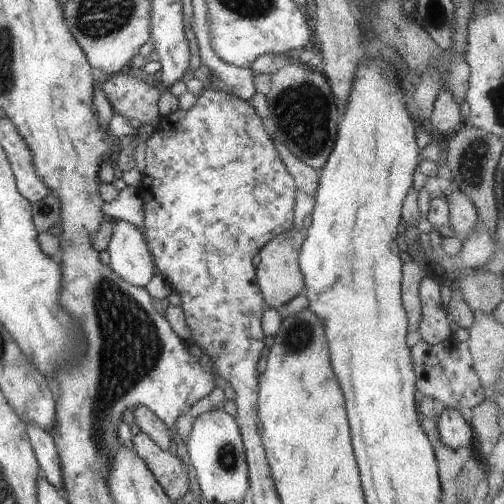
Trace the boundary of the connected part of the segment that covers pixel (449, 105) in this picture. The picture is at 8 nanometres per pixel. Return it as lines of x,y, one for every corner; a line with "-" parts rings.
446,86
444,90
440,90
440,94
438,94
434,102
430,122
434,129
437,129
442,134
448,132
454,134
464,124
459,112
459,104
456,104
452,92

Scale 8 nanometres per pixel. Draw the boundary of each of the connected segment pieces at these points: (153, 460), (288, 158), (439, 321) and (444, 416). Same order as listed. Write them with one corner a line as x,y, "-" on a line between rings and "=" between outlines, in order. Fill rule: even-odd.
145,433
132,437
133,450
146,462
162,490
172,502
181,503
189,491
190,479
185,462
178,459
175,450
159,448
=
274,139
274,144
276,144
276,150
278,150
280,159
284,162
288,173
294,178
297,190
314,197
318,191
320,172
301,162
282,145
282,142
=
427,273
420,284
420,301
422,304
419,331
422,340
428,344
440,344
450,339
450,319
441,296
441,288
=
445,408
440,414
440,419
436,424
439,432
439,438
444,446
452,448
452,450
458,450
462,446
469,448
472,442
472,428
465,422
460,410
454,410
454,408

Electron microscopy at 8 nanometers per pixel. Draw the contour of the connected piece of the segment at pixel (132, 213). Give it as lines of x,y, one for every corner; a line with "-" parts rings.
126,187
118,192
114,202
102,204
106,220
130,222
136,229
144,230
144,202
136,187

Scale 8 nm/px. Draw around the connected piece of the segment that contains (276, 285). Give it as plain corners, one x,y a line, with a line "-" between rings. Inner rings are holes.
293,227
292,230
286,230
283,234
272,238
272,241
260,250
260,264
255,270
258,287
266,307
277,310
281,305
289,303
300,294
306,293
304,278
298,264
300,248
305,240
304,235
305,233
297,232

